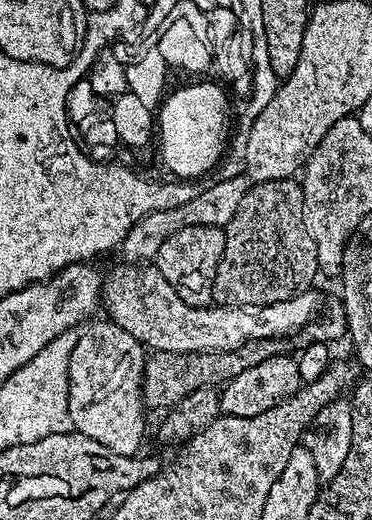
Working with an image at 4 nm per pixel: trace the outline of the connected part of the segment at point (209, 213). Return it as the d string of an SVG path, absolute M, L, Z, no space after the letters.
M242 171L234 177L221 178L217 183L206 185L205 190L194 199L187 201L186 204L177 205L175 208L159 209L149 213L142 220L137 221L131 231L124 238L119 247L120 254L126 263L139 264L152 261L162 246L163 241L173 236L175 232L182 231L187 227L219 227L224 229L233 218L243 196L253 186L265 183L263 178L253 178L252 175Z

